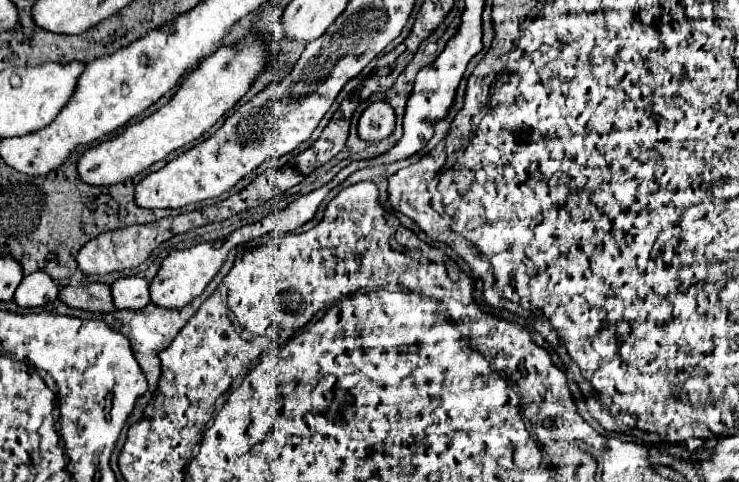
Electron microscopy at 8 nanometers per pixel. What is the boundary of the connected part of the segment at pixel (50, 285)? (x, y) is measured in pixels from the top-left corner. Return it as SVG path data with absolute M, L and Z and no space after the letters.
M32 273L22 279L14 293L14 301L20 307L42 307L58 297L56 283L44 273Z

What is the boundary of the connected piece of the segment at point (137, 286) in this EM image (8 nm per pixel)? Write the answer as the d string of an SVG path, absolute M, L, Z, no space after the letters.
M124 277L118 279L110 285L112 289L112 299L114 299L114 307L116 309L142 309L150 303L150 295L148 295L148 281L144 277Z

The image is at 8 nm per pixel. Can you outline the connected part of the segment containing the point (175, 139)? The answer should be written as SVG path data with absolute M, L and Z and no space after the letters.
M248 35L248 41L236 47L220 47L220 51L210 55L192 75L188 75L188 79L184 79L184 83L162 109L142 121L128 125L114 139L88 149L78 161L80 179L90 185L122 183L148 169L152 163L162 161L178 147L198 139L248 91L254 77L266 67L266 51L266 43L252 35Z

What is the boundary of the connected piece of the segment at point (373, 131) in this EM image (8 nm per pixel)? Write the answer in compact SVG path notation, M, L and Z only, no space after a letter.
M374 101L364 109L358 121L358 137L364 141L386 139L392 135L394 123L396 117L392 107L386 101Z

